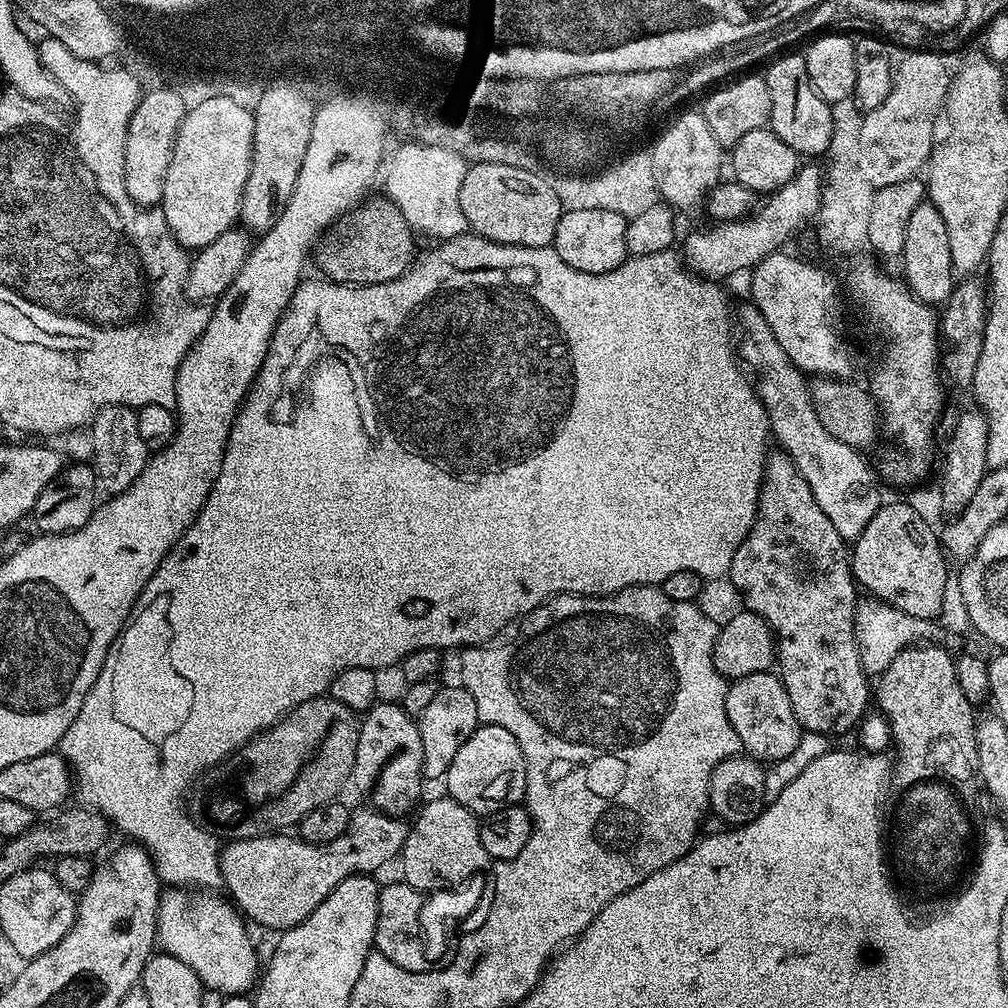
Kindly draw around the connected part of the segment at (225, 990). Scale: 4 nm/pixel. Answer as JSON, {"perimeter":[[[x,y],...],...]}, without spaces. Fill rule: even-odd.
{"perimeter":[[[184,886],[169,887],[161,895],[156,911],[156,938],[159,947],[174,958],[182,958],[182,962],[186,962],[186,966],[190,966],[190,970],[198,974],[205,989],[224,996],[251,993],[258,980],[258,968],[256,972],[256,948],[248,937],[249,925],[234,903],[227,899],[224,901],[216,895],[220,894],[208,890],[189,890]]]}

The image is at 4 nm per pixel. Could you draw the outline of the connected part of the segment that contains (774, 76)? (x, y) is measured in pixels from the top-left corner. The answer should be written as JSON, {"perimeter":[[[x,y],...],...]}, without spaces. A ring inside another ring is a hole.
{"perimeter":[[[780,54],[771,61],[768,72],[763,73],[766,86],[770,90],[770,118],[768,124],[772,132],[790,146],[801,158],[820,158],[831,149],[831,136],[834,134],[832,105],[818,94],[806,74],[803,55],[786,56]]]}

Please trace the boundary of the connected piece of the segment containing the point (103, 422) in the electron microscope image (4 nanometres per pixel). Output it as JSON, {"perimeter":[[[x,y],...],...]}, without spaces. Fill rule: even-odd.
{"perimeter":[[[105,404],[90,425],[92,431],[92,460],[90,467],[96,474],[96,483],[101,493],[109,497],[125,492],[142,474],[148,465],[149,450],[138,435],[137,409],[121,404]]]}

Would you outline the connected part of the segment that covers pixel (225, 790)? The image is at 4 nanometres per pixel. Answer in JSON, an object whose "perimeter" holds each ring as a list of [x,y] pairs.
{"perimeter":[[[331,695],[316,696],[312,700],[307,700],[296,705],[287,716],[283,716],[279,722],[270,728],[265,728],[258,736],[252,737],[247,744],[243,744],[237,752],[233,752],[226,760],[220,761],[215,768],[211,769],[210,775],[205,774],[199,777],[198,783],[190,792],[190,812],[193,817],[203,827],[207,828],[213,836],[223,838],[225,841],[245,840],[246,838],[254,838],[255,836],[271,836],[273,834],[283,833],[285,830],[292,830],[299,825],[300,821],[306,818],[311,811],[316,808],[323,807],[335,801],[340,796],[339,792],[343,790],[344,783],[347,785],[352,779],[352,767],[354,766],[354,758],[358,750],[358,734],[360,733],[360,720],[357,713],[351,708],[345,706],[342,702],[332,699]]]}

